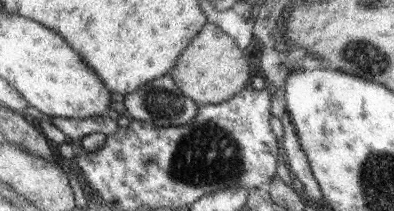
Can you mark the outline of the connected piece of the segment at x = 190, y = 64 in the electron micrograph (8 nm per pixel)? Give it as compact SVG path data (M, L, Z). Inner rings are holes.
M212 22L200 29L168 75L175 80L180 94L198 105L220 104L230 100L241 90L248 88L252 80L248 51L241 49L233 38Z

